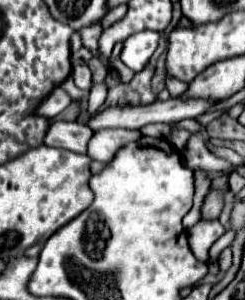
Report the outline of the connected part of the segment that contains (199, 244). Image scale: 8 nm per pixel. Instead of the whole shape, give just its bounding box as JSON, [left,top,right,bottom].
[189,220,223,262]

